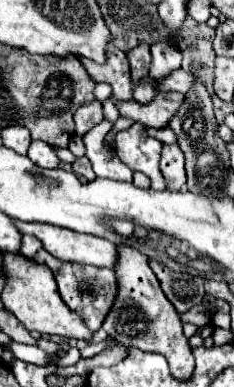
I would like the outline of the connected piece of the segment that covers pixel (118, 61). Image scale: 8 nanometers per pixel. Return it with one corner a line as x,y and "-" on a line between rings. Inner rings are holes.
109,45
107,49
107,63
97,65
89,59
81,59
87,73
97,83
109,83
113,93
111,97
115,101
131,101
133,99
133,85
131,85
131,73
129,73
129,61
123,51
119,51
115,45

